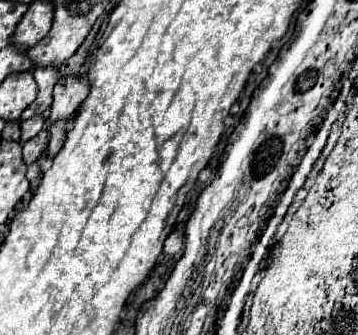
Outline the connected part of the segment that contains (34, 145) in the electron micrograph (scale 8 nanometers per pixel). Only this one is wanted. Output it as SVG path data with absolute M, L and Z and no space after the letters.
M43 129L43 131L39 131L37 137L33 137L27 143L23 143L23 161L27 165L33 163L33 161L37 161L41 157L41 153L47 149L47 137L49 137L49 131Z

